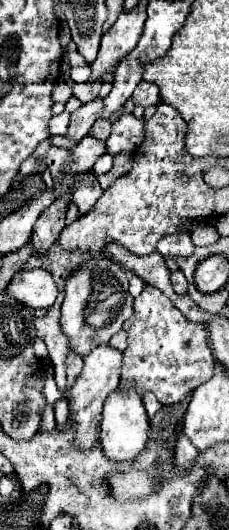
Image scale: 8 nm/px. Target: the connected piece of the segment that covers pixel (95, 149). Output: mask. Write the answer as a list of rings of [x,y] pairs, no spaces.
[[[86,134],[72,150],[70,162],[64,162],[64,170],[68,174],[80,174],[80,172],[88,172],[92,170],[94,162],[106,152],[106,144],[98,138],[94,138],[92,134]]]

